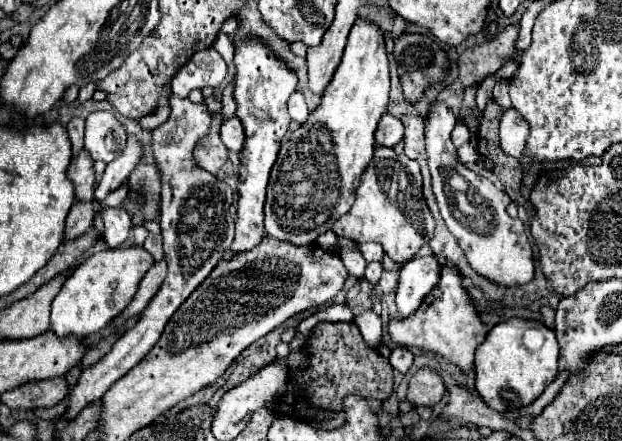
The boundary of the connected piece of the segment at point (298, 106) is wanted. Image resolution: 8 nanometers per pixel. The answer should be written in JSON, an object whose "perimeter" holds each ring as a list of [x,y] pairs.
{"perimeter":[[[294,92],[292,96],[290,96],[290,116],[294,118],[294,120],[298,120],[300,124],[304,124],[306,120],[308,120],[308,108],[306,108],[306,102],[304,102],[304,98],[302,98],[302,94],[298,94],[298,92]]]}

